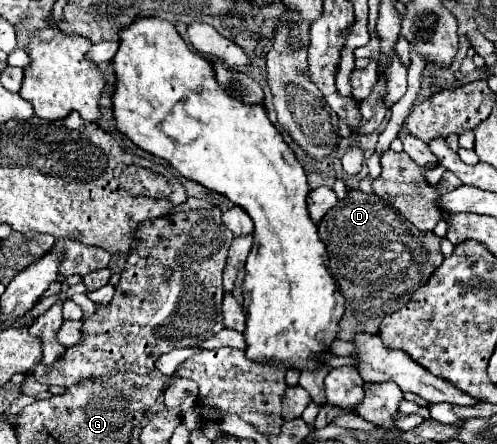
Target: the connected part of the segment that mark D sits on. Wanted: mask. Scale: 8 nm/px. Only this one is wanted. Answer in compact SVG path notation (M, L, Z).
M346 186L346 192L346 200L338 200L318 224L320 240L328 250L330 272L346 298L340 340L352 340L356 332L376 334L384 316L404 306L444 260L440 238L434 232L420 232L376 194L364 194L350 186Z

